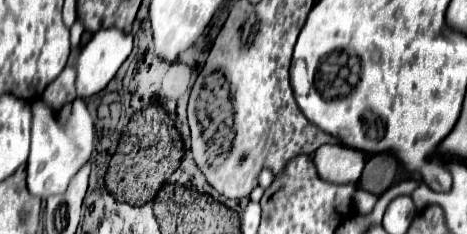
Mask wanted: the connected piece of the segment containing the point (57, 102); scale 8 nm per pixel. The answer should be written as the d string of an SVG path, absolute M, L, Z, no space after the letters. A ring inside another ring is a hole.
M67 64L63 72L45 88L41 100L53 110L61 110L65 104L75 100L75 68Z

